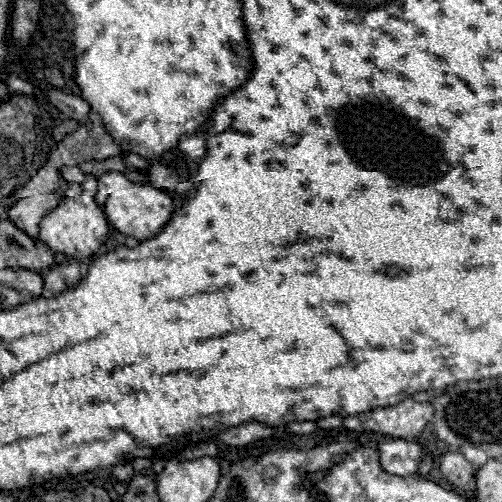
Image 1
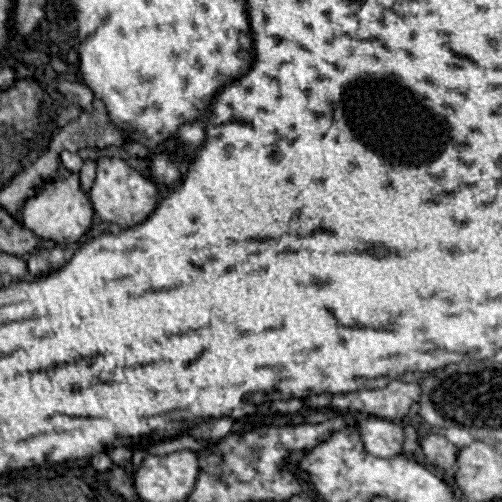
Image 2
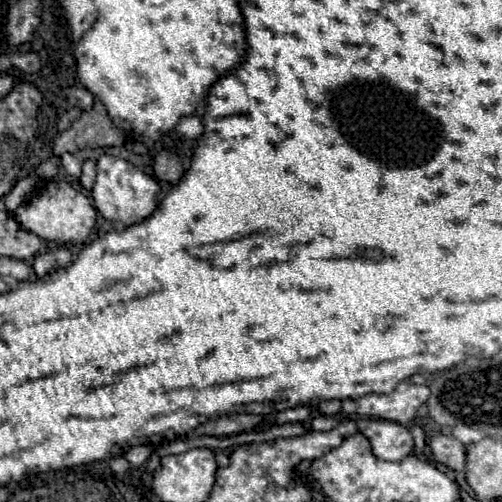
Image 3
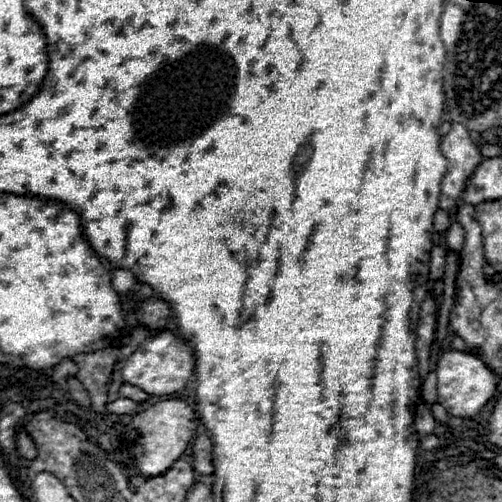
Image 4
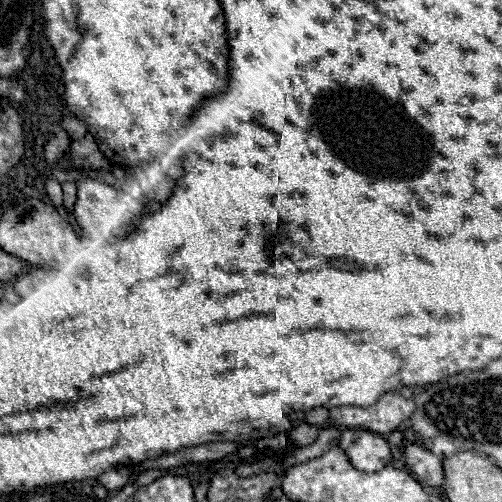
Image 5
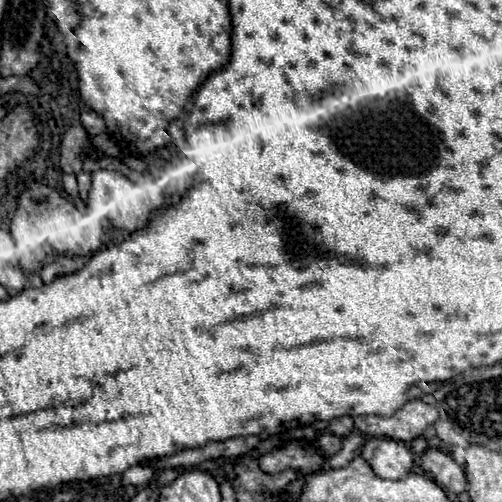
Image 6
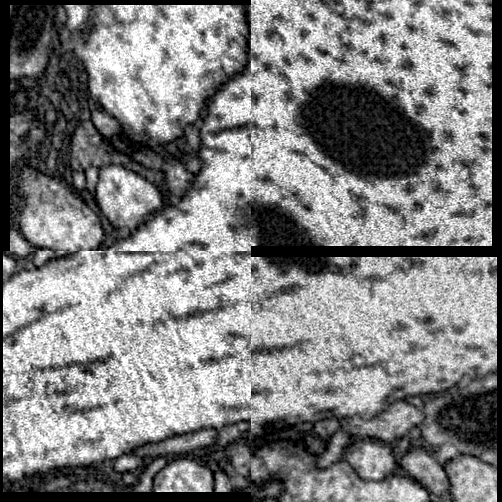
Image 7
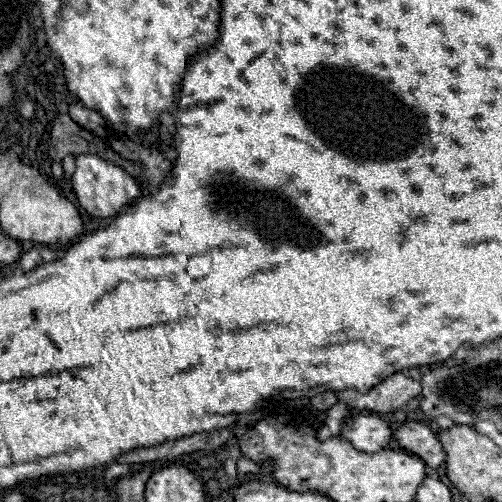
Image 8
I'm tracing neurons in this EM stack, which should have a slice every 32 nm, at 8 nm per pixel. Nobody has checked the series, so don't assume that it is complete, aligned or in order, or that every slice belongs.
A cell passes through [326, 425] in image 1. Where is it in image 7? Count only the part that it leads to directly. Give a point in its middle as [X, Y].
[325, 428]

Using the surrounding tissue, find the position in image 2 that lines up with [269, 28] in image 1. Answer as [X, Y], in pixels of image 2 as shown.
[274, 20]

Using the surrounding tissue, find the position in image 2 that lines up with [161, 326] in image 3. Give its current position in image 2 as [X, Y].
[150, 329]

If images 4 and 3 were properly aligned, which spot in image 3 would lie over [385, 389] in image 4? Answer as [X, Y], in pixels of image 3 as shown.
[155, 409]

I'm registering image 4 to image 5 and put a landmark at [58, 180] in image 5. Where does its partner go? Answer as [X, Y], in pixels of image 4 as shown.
[112, 400]

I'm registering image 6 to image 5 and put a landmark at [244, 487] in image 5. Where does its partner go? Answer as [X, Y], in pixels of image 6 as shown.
[270, 480]

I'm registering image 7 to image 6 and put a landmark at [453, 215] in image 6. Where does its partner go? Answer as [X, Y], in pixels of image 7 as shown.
[442, 217]

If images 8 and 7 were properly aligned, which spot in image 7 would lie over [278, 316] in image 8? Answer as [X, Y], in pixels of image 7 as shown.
[282, 341]

